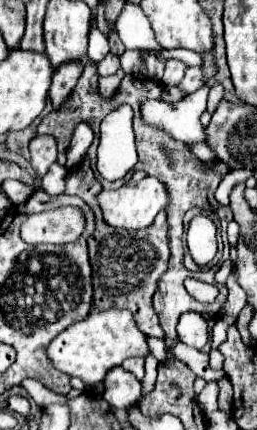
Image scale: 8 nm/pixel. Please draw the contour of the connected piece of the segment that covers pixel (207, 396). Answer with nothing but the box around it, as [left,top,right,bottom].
[196,383,218,413]

